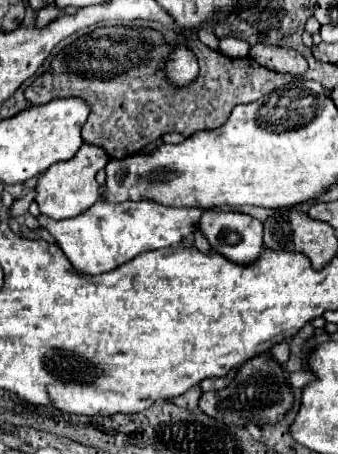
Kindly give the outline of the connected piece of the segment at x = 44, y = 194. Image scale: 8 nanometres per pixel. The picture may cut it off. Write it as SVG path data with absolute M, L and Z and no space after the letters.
M82 144L82 148L76 152L74 160L64 160L62 164L52 164L36 182L36 204L40 206L40 212L54 218L64 220L78 216L86 208L90 208L100 198L100 186L96 182L96 172L102 170L108 162L108 154L102 152L98 146Z

